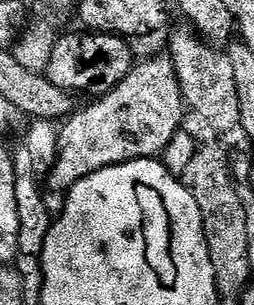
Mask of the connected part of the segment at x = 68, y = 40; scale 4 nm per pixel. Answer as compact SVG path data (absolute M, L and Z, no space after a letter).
M65 32L57 40L50 57L46 76L54 87L62 87L70 95L77 95L83 89L94 93L92 95L103 95L118 87L130 75L134 56L131 44L125 38L116 37L113 33L72 32Z

